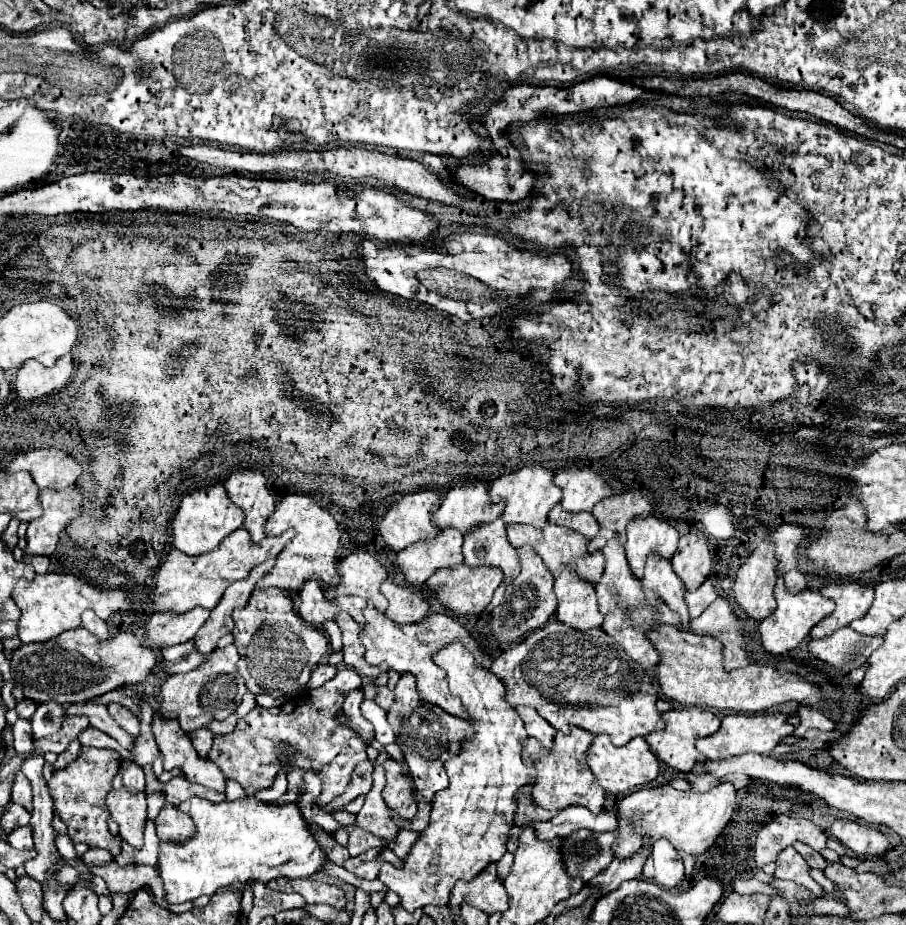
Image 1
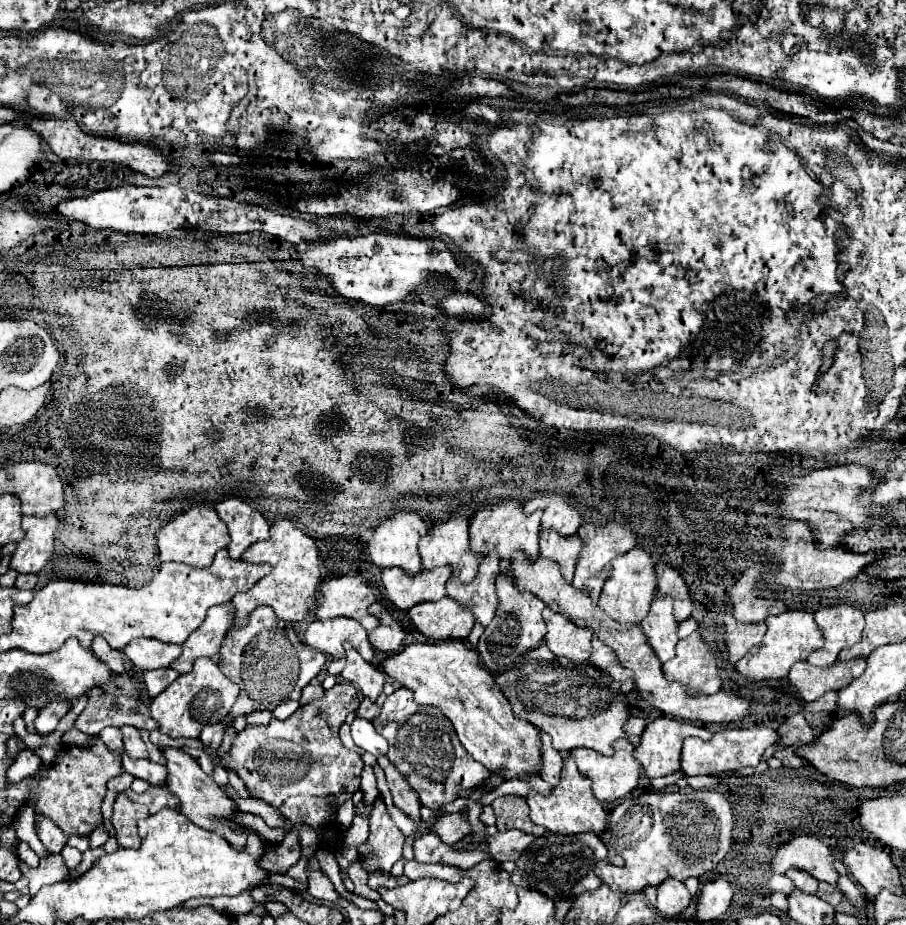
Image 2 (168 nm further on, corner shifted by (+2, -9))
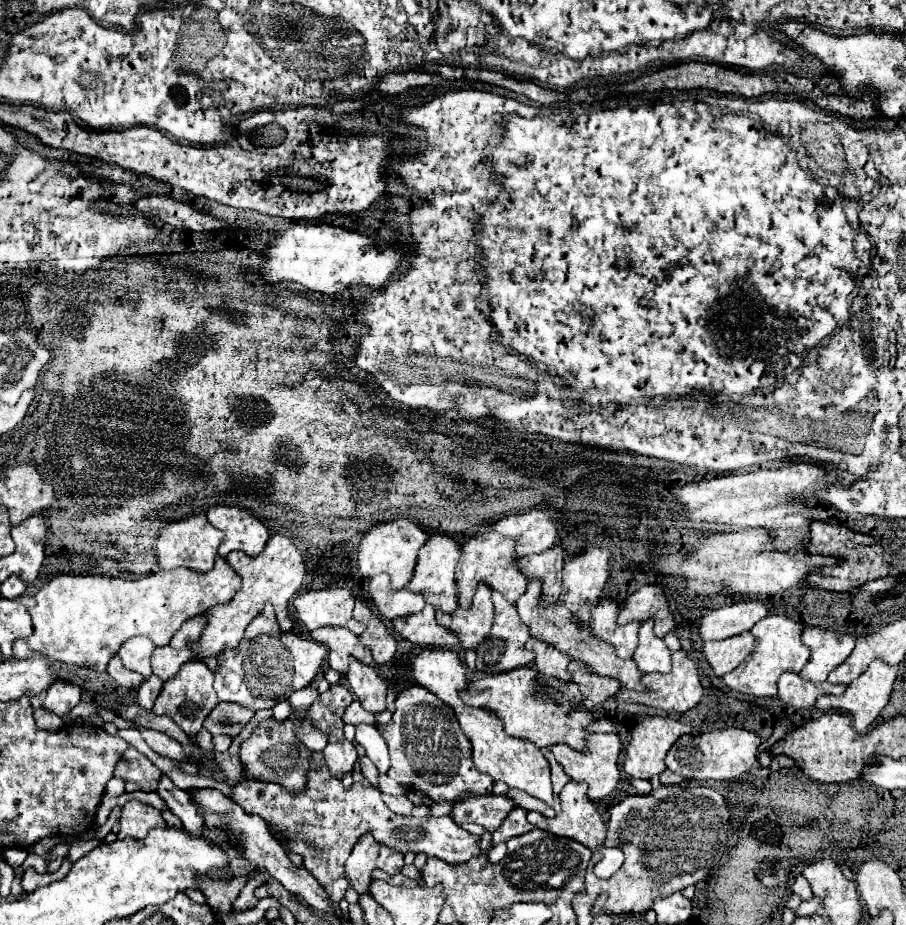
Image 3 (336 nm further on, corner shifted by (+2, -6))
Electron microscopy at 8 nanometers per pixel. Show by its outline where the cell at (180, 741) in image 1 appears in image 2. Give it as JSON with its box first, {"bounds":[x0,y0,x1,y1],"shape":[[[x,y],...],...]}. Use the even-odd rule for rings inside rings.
{"bounds":[164,747,248,851],"shape":[[[166,747],[164,749],[164,757],[166,757],[166,769],[170,771],[170,775],[168,775],[168,791],[174,793],[180,799],[180,813],[186,815],[192,823],[196,823],[196,825],[200,825],[204,829],[218,831],[218,835],[224,835],[224,839],[228,839],[228,843],[232,847],[242,851],[244,843],[246,843],[246,837],[248,837],[248,831],[234,831],[226,823],[218,823],[216,821],[216,819],[232,821],[232,817],[234,817],[234,813],[238,809],[236,803],[232,799],[228,799],[224,795],[224,791],[212,781],[212,777],[208,777],[200,769],[200,765],[190,755],[186,755],[182,749]]]}

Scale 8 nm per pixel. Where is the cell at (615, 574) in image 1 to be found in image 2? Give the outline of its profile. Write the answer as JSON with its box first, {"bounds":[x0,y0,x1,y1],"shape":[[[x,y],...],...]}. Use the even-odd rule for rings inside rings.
{"bounds":[588,639,634,693],"shape":[[[598,639],[592,641],[592,655],[588,661],[592,667],[596,667],[598,671],[610,675],[616,683],[620,683],[620,693],[628,693],[634,689],[634,679],[628,679],[628,669],[624,669],[618,663],[614,651],[604,643],[600,643]]]}

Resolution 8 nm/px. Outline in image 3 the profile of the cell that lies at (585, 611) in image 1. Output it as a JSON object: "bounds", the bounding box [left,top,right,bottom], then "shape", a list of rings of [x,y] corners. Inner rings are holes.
{"bounds":[532,640,572,680],"shape":[[[534,640],[532,648],[536,652],[536,668],[544,676],[556,676],[560,680],[572,678],[572,658],[568,654],[542,640]]]}

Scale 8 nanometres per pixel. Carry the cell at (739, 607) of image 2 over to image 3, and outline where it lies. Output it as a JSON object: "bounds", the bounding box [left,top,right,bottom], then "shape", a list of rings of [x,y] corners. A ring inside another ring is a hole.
{"bounds":[700,600,768,640],"shape":[[[750,600],[748,604],[732,604],[708,610],[700,626],[700,636],[702,640],[722,640],[736,636],[750,630],[766,614],[768,606],[756,600]]]}

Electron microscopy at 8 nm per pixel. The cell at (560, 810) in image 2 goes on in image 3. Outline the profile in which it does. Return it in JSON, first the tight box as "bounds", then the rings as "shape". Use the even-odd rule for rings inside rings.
{"bounds":[528,780,606,852],"shape":[[[570,780],[562,794],[560,794],[560,802],[562,802],[562,812],[556,814],[554,818],[546,818],[538,812],[528,812],[528,820],[540,828],[540,830],[546,830],[546,832],[554,832],[556,836],[566,836],[566,838],[574,838],[578,842],[582,842],[584,846],[588,846],[592,852],[600,850],[602,844],[604,844],[604,838],[606,838],[606,824],[602,822],[602,816],[600,812],[596,810],[596,806],[592,804],[592,800],[586,796],[586,790],[588,790],[588,784],[582,784],[582,782],[576,782],[576,780]]]}

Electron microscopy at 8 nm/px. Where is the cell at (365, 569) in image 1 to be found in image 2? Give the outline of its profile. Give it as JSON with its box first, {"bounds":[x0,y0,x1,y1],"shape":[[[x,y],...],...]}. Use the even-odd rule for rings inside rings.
{"bounds":[314,577,378,631],"shape":[[[334,577],[322,583],[314,615],[320,621],[334,617],[350,617],[356,619],[366,631],[372,631],[378,625],[378,619],[372,617],[366,609],[374,601],[376,599],[372,589],[360,577]]]}

